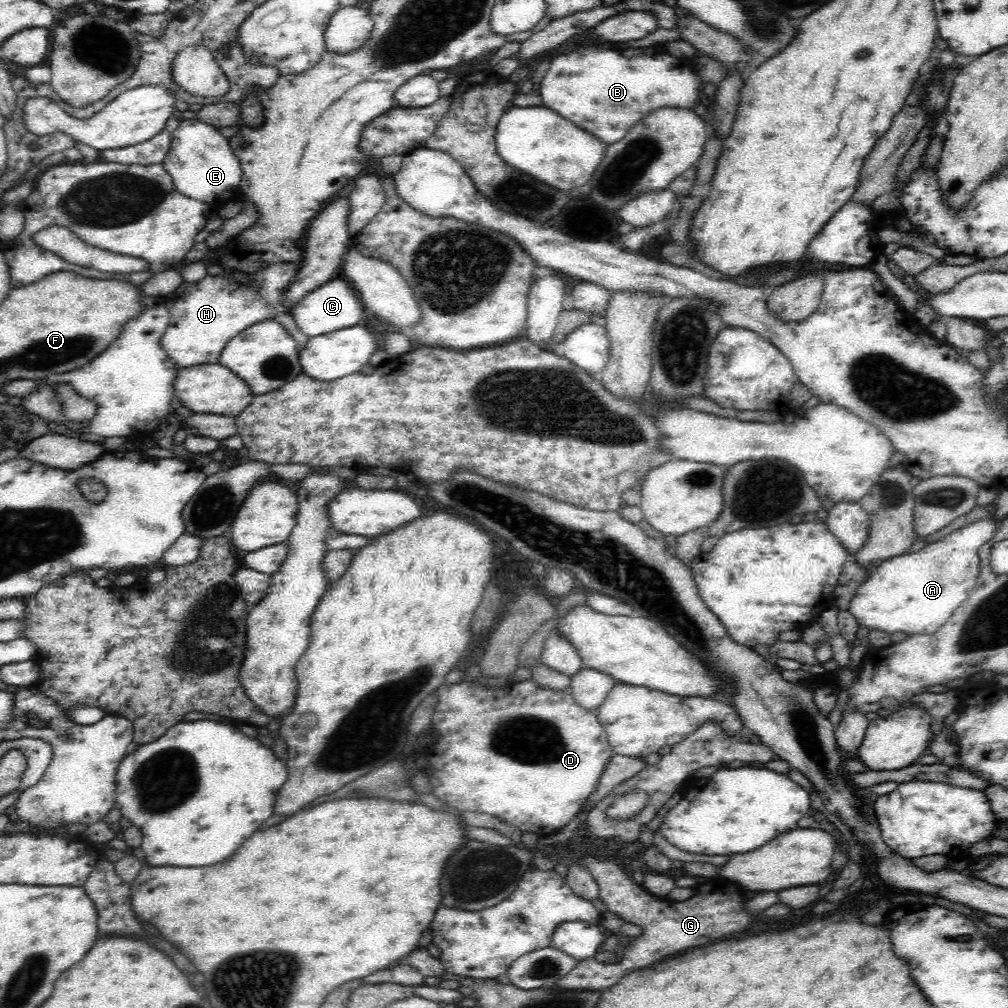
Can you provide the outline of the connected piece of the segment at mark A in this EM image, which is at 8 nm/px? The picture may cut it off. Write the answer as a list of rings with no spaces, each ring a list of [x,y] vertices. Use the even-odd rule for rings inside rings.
[[[984,517],[965,525],[924,548],[882,561],[857,588],[849,611],[858,626],[886,633],[934,634],[976,586],[979,573],[978,548],[998,532],[1001,520]]]

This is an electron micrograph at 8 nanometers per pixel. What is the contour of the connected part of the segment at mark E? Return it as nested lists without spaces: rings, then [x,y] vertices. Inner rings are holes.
[[[198,118],[181,120],[170,137],[170,150],[162,165],[172,177],[178,192],[207,205],[219,200],[230,200],[232,196],[238,198],[242,165],[230,147],[230,141],[216,127]]]

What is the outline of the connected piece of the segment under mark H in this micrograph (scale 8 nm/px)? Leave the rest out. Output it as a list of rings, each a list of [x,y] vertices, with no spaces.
[[[301,261],[270,263],[255,275],[249,275],[252,285],[238,283],[230,276],[206,275],[198,282],[182,281],[174,292],[163,295],[170,313],[166,333],[161,346],[177,368],[193,367],[197,364],[218,364],[226,343],[252,325],[275,320],[276,314],[289,314],[284,307],[284,292]]]

